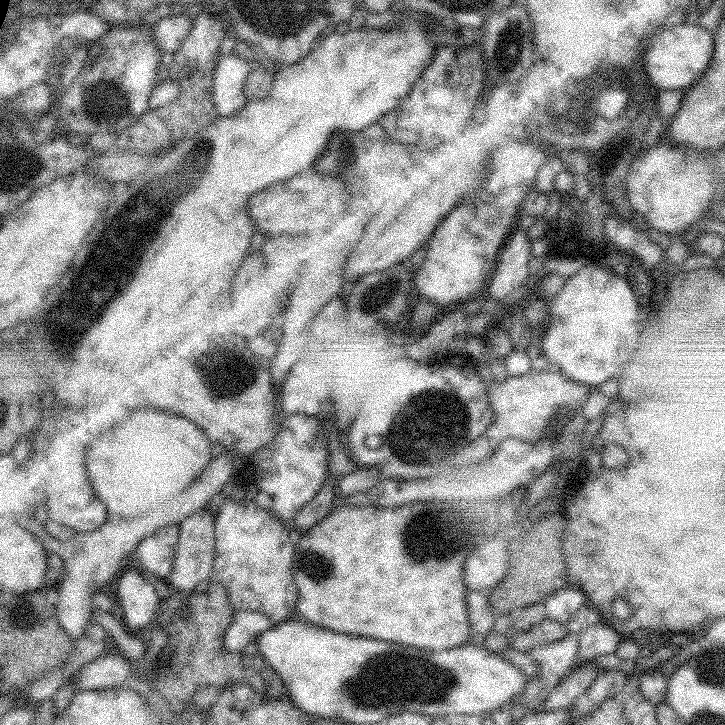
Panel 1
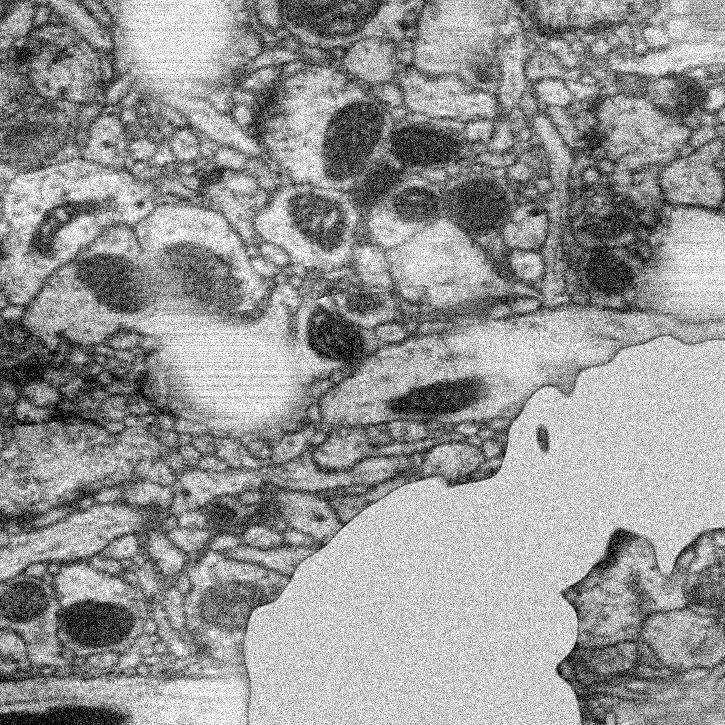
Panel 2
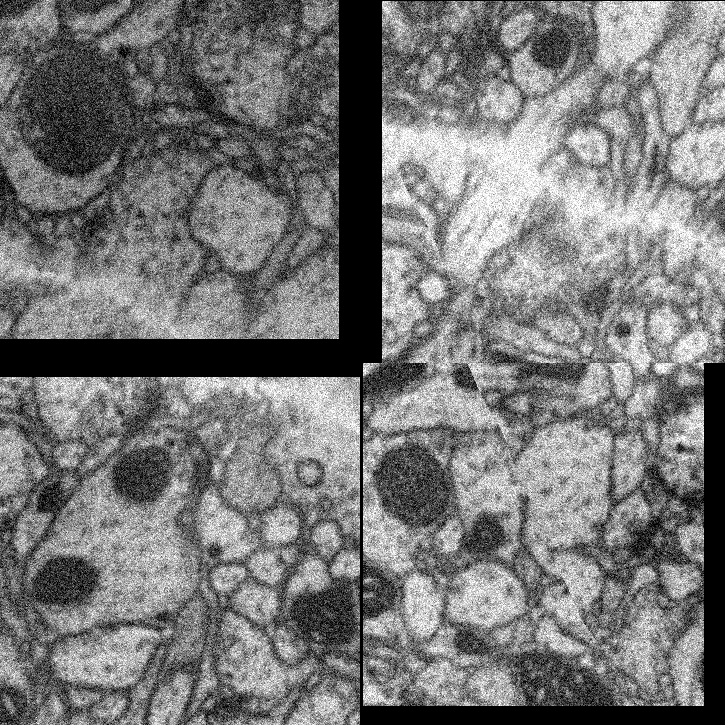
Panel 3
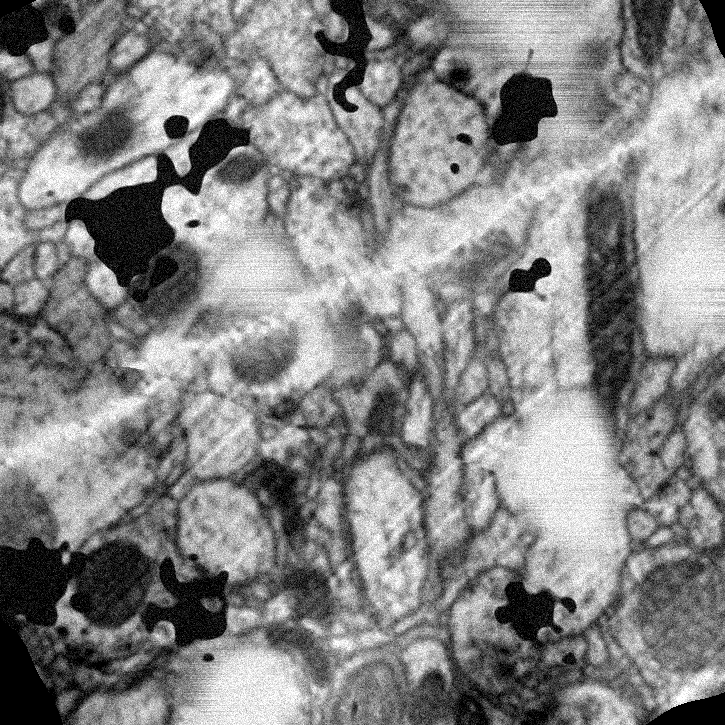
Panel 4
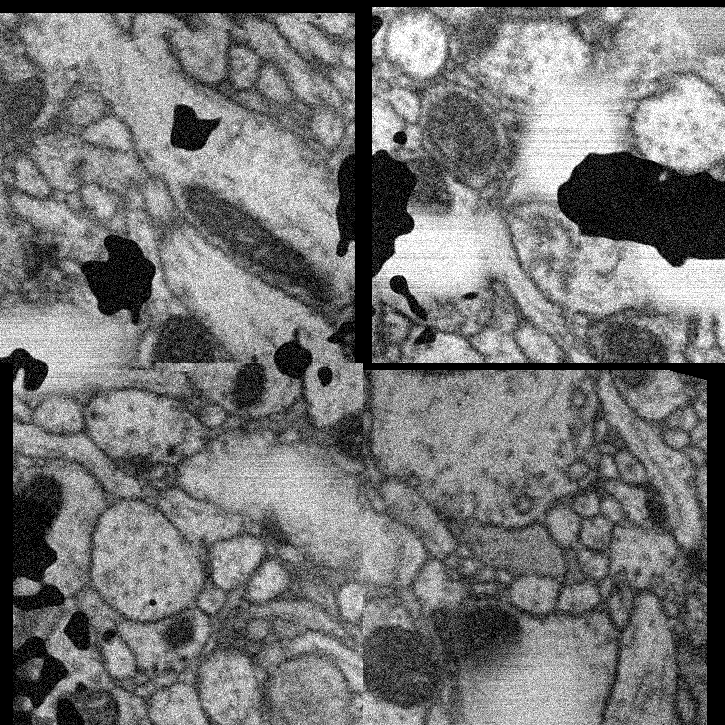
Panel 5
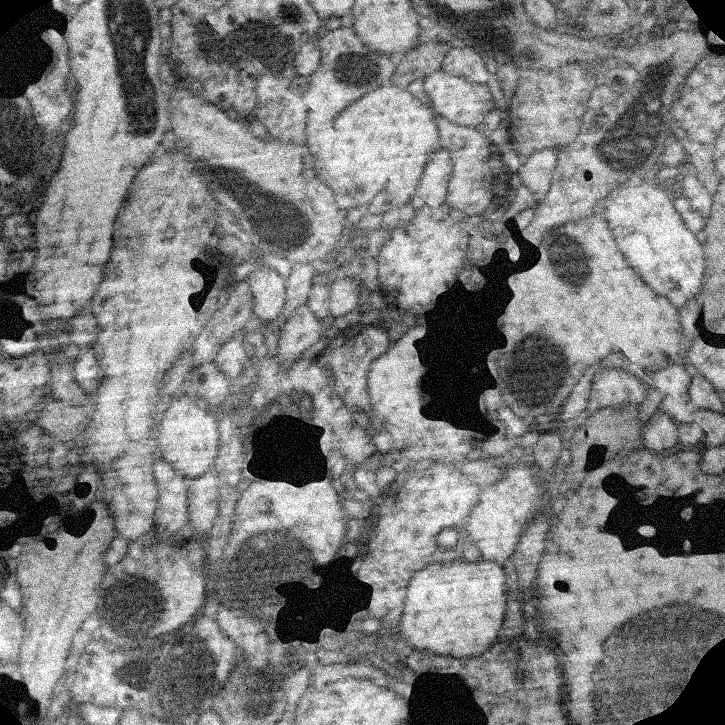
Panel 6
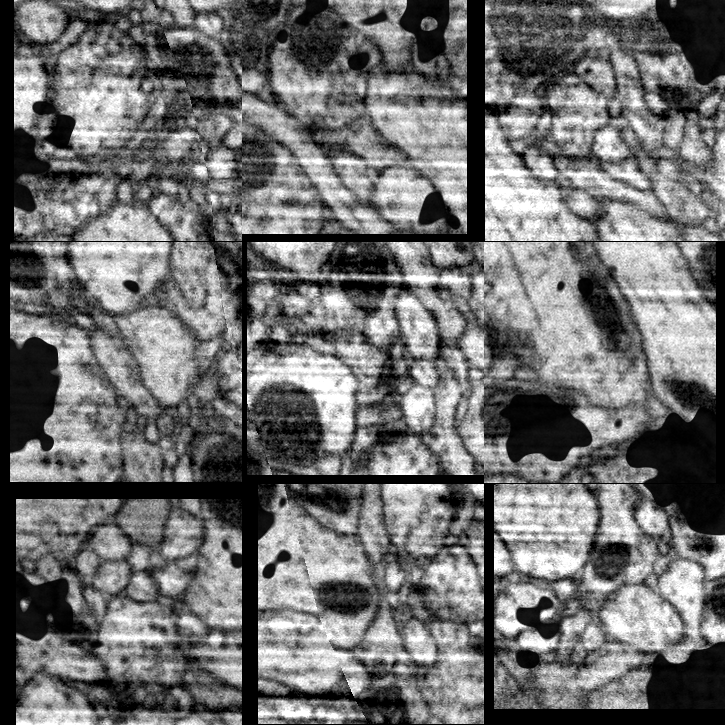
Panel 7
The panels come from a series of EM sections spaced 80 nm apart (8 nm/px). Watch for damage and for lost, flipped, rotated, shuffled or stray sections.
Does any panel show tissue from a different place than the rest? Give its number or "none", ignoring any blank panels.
2

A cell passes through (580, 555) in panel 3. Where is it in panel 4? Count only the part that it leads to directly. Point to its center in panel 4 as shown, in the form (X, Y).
(379, 81)

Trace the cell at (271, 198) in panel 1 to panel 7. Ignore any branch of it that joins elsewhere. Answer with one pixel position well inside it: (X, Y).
(407, 200)

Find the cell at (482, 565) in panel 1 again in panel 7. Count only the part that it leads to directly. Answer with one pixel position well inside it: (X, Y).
(183, 533)

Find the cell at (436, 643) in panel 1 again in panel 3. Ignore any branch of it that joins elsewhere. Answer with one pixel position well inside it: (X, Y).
(116, 555)

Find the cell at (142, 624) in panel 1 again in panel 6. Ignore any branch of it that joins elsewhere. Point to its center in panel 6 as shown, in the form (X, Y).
(461, 61)

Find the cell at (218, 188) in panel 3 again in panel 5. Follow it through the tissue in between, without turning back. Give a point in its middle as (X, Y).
(689, 128)

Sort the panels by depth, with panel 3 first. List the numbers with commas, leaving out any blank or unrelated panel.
3, 6, 7, 5, 4, 1

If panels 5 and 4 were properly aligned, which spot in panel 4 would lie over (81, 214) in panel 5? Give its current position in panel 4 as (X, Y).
(692, 459)

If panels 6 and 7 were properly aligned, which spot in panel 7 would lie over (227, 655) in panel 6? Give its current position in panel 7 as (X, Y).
(240, 82)

